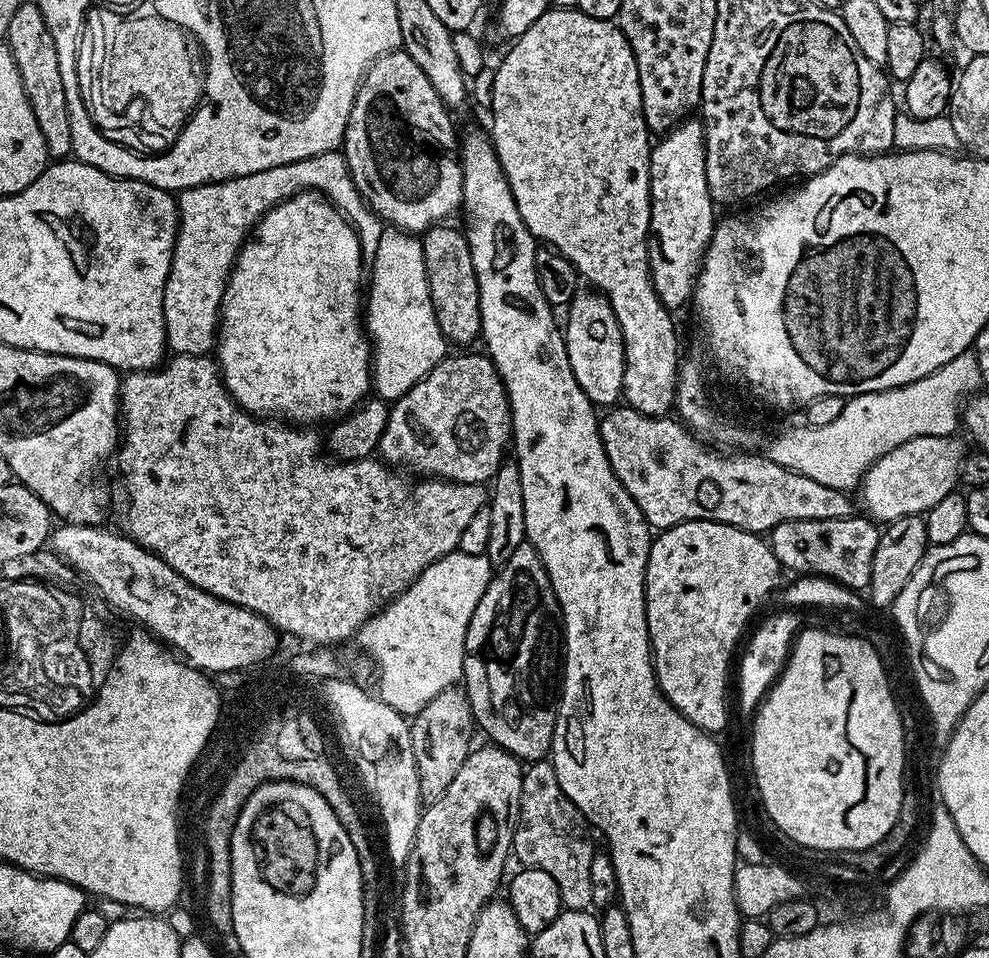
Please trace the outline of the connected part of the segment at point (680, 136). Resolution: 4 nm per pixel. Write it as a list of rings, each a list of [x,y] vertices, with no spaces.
[[[685,118],[674,128],[655,141],[648,158],[650,170],[650,226],[648,227],[648,265],[650,278],[658,298],[665,308],[677,310],[693,299],[696,291],[696,277],[700,275],[700,263],[712,240],[712,231],[718,223],[718,216],[712,213],[714,201],[706,182],[706,150],[704,149],[704,125],[699,119]]]

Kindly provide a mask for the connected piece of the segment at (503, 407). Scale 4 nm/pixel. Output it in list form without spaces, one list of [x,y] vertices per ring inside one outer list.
[[[448,354],[438,362],[438,366],[434,366],[432,373],[423,376],[407,394],[389,407],[386,430],[380,439],[378,452],[389,465],[413,468],[416,472],[424,472],[420,474],[428,478],[458,484],[484,484],[491,481],[500,469],[500,452],[507,448],[509,451],[511,438],[512,408],[508,405],[508,393],[504,391],[504,384],[491,359],[484,354]]]

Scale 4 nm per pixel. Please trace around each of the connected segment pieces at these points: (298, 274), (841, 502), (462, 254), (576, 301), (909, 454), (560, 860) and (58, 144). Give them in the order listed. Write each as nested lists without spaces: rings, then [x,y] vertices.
[[[300,192],[297,196],[276,204],[261,218],[252,229],[247,240],[236,255],[236,263],[228,275],[228,285],[220,303],[220,322],[218,325],[218,343],[214,348],[214,356],[218,361],[220,375],[224,377],[224,386],[228,395],[244,409],[260,418],[268,418],[277,412],[277,417],[288,422],[303,422],[305,425],[315,425],[315,420],[335,421],[343,418],[357,407],[369,395],[372,382],[372,352],[370,340],[362,323],[362,284],[360,288],[360,271],[366,268],[366,261],[360,256],[360,239],[356,231],[344,215],[338,211],[327,196],[318,192]]]
[[[622,404],[612,409],[605,417],[600,420],[600,437],[602,438],[603,448],[606,450],[607,460],[610,462],[611,469],[614,470],[615,476],[622,482],[623,488],[627,493],[634,498],[635,504],[643,512],[644,520],[647,521],[651,529],[664,531],[668,528],[673,528],[675,525],[681,524],[684,521],[716,521],[726,525],[732,525],[735,528],[754,532],[757,534],[766,534],[777,528],[782,522],[786,521],[802,521],[802,520],[821,520],[822,518],[846,518],[853,515],[852,500],[847,491],[834,486],[822,486],[822,482],[814,482],[814,478],[806,478],[797,472],[786,470],[778,465],[767,455],[761,454],[744,454],[748,452],[724,452],[722,454],[705,441],[702,441],[692,430],[686,427],[679,419],[667,417],[655,417],[642,415],[640,411],[634,410],[627,404]]]
[[[444,222],[433,224],[422,236],[430,298],[445,341],[449,345],[472,344],[481,335],[480,291],[474,274],[474,258],[470,254],[467,235],[459,227],[448,226]]]
[[[595,290],[587,291],[577,291],[571,304],[567,305],[568,325],[563,325],[562,328],[564,345],[570,362],[570,370],[578,382],[578,386],[582,386],[586,398],[596,406],[601,406],[600,404],[612,406],[621,399],[624,390],[624,339],[622,330],[618,326],[618,318],[614,314],[607,296]]]
[[[953,434],[910,438],[910,442],[902,442],[902,446],[894,446],[890,454],[878,458],[858,488],[864,499],[863,511],[877,522],[891,522],[903,516],[929,512],[946,494],[957,491],[966,455],[966,447],[958,437]]]
[[[551,759],[529,763],[523,773],[520,814],[516,831],[512,834],[515,859],[517,856],[521,860],[519,863],[529,868],[546,870],[546,874],[558,882],[560,903],[567,911],[583,912],[591,909],[590,862],[594,845],[588,820],[578,810],[578,806],[566,798],[566,790],[562,790],[562,782],[558,782],[558,774]]]
[[[26,2],[18,6],[18,11],[14,13],[14,18],[10,22],[6,43],[8,49],[14,54],[18,74],[22,74],[22,86],[26,90],[34,116],[38,118],[42,138],[46,138],[49,157],[71,157],[72,135],[66,102],[69,92],[62,86],[62,74],[58,71],[58,50],[54,46],[54,38],[50,38],[46,18],[42,16],[42,10],[38,5],[34,2]]]

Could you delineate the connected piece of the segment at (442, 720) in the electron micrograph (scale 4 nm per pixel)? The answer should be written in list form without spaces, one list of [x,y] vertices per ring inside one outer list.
[[[453,686],[442,690],[433,700],[410,720],[410,746],[414,746],[414,762],[418,766],[418,782],[420,798],[425,805],[433,804],[442,794],[446,794],[446,786],[454,782],[458,770],[462,770],[462,762],[466,762],[468,753],[473,747],[472,730],[474,721],[470,702],[463,687]]]

